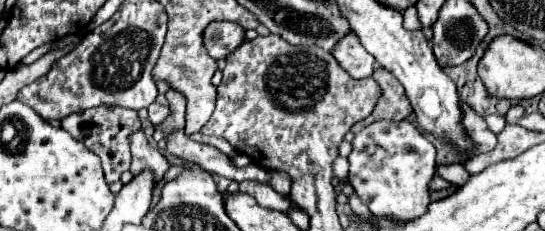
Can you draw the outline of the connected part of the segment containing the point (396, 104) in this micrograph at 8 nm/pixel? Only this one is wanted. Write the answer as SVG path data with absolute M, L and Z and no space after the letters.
M378 68L372 78L378 82L382 88L382 94L372 110L372 114L352 126L352 132L358 134L366 126L380 122L380 120L390 120L390 122L402 122L412 114L412 106L408 102L408 96L404 92L404 86L396 80L396 76L384 68Z

